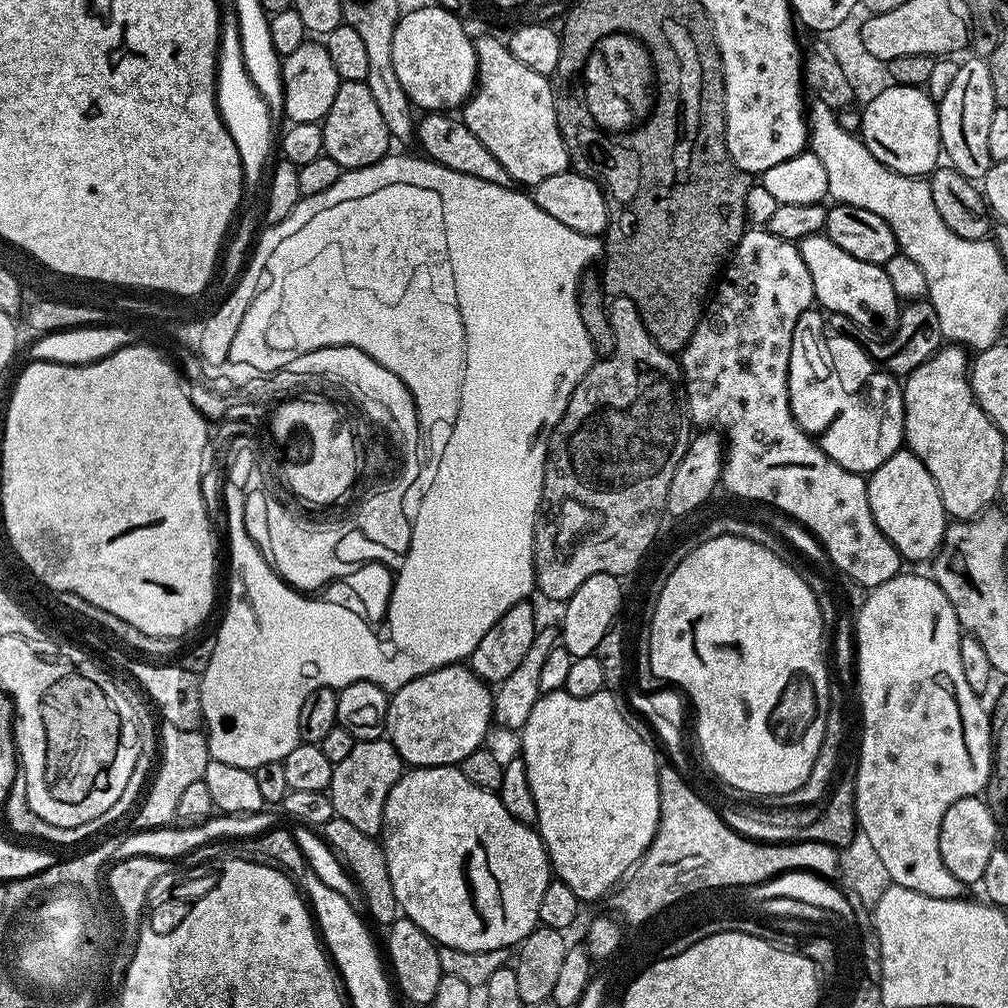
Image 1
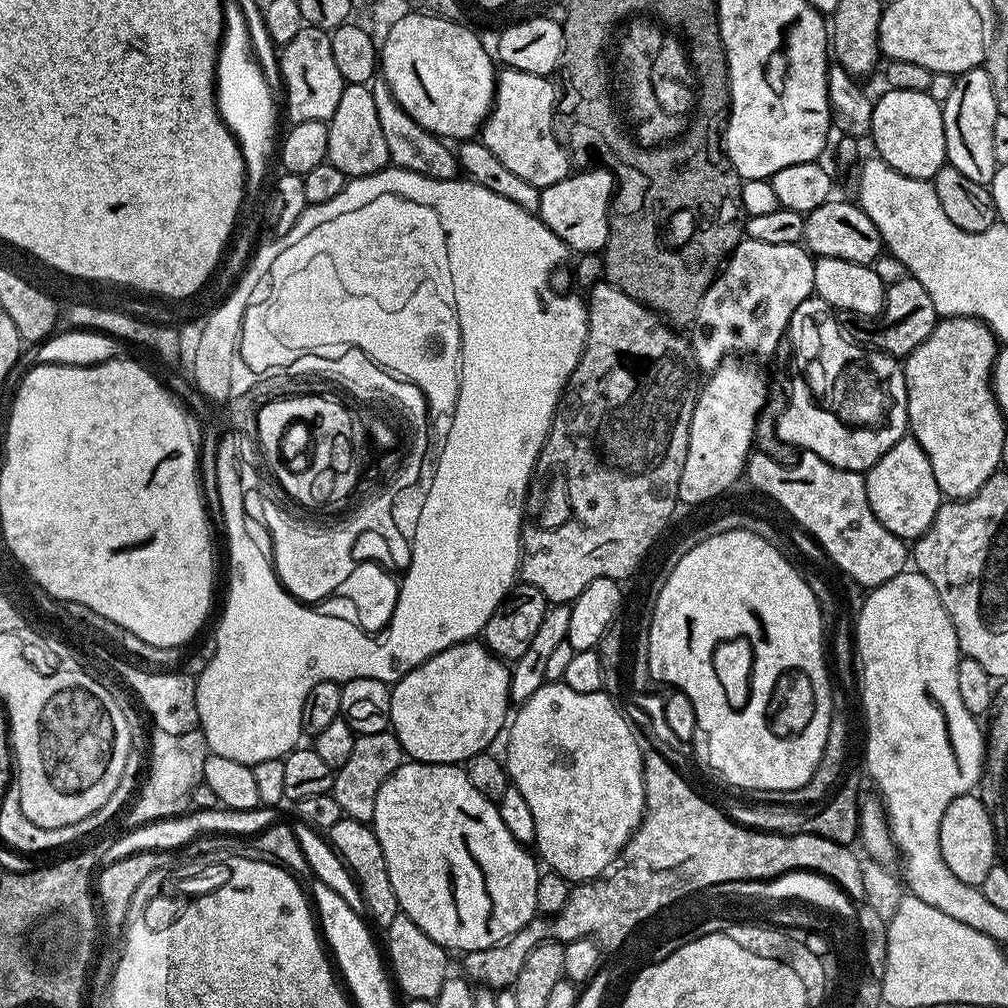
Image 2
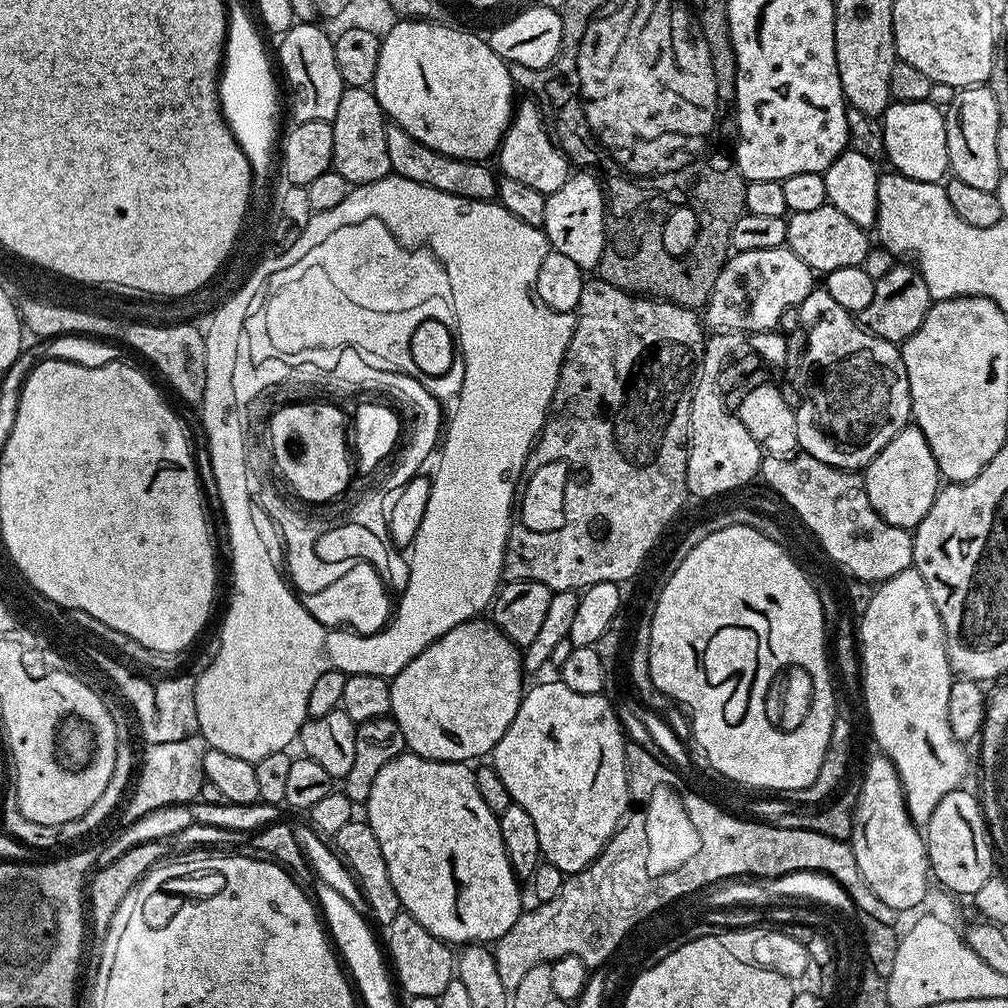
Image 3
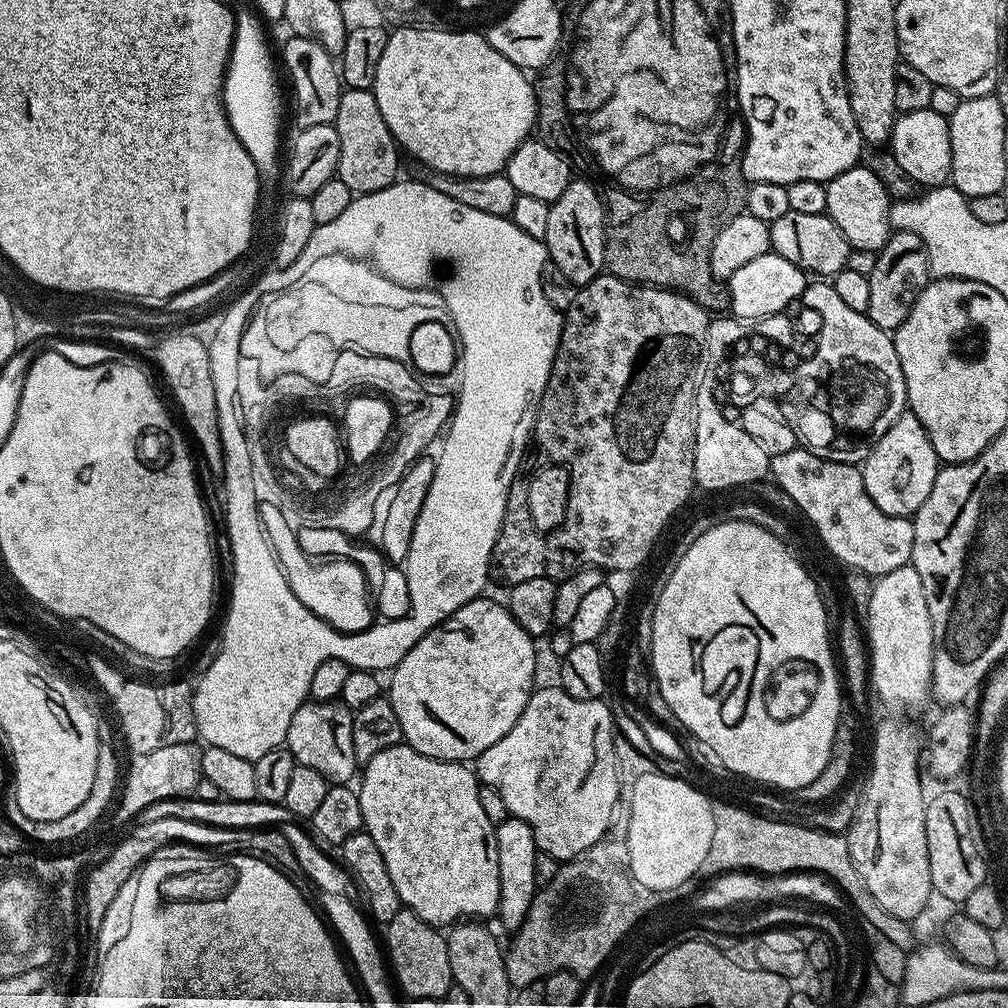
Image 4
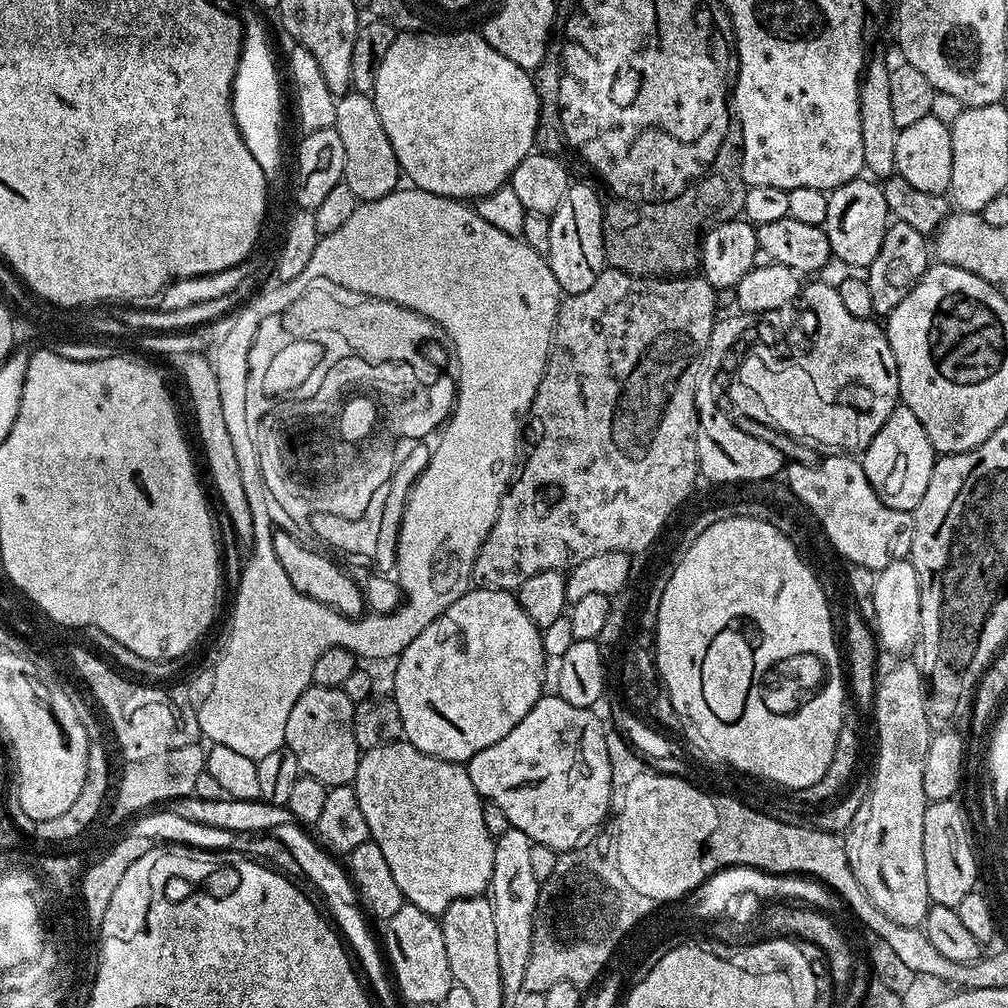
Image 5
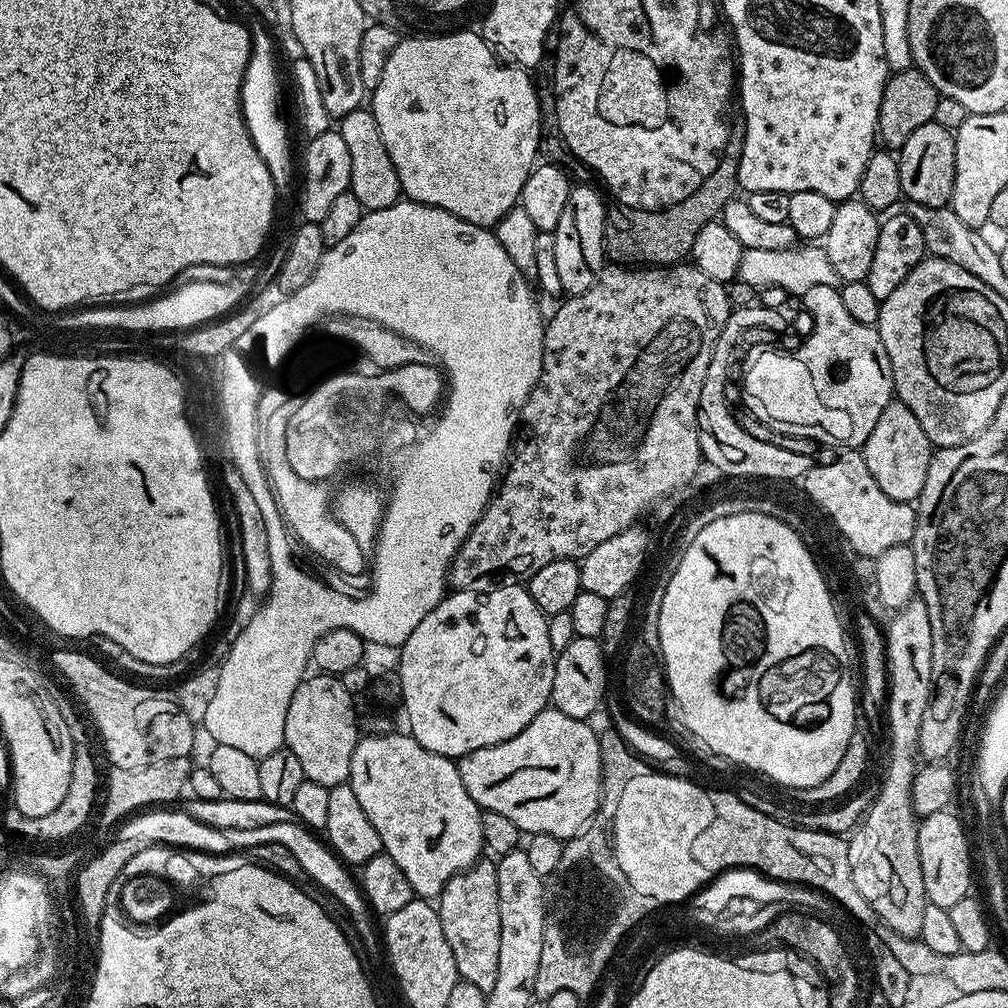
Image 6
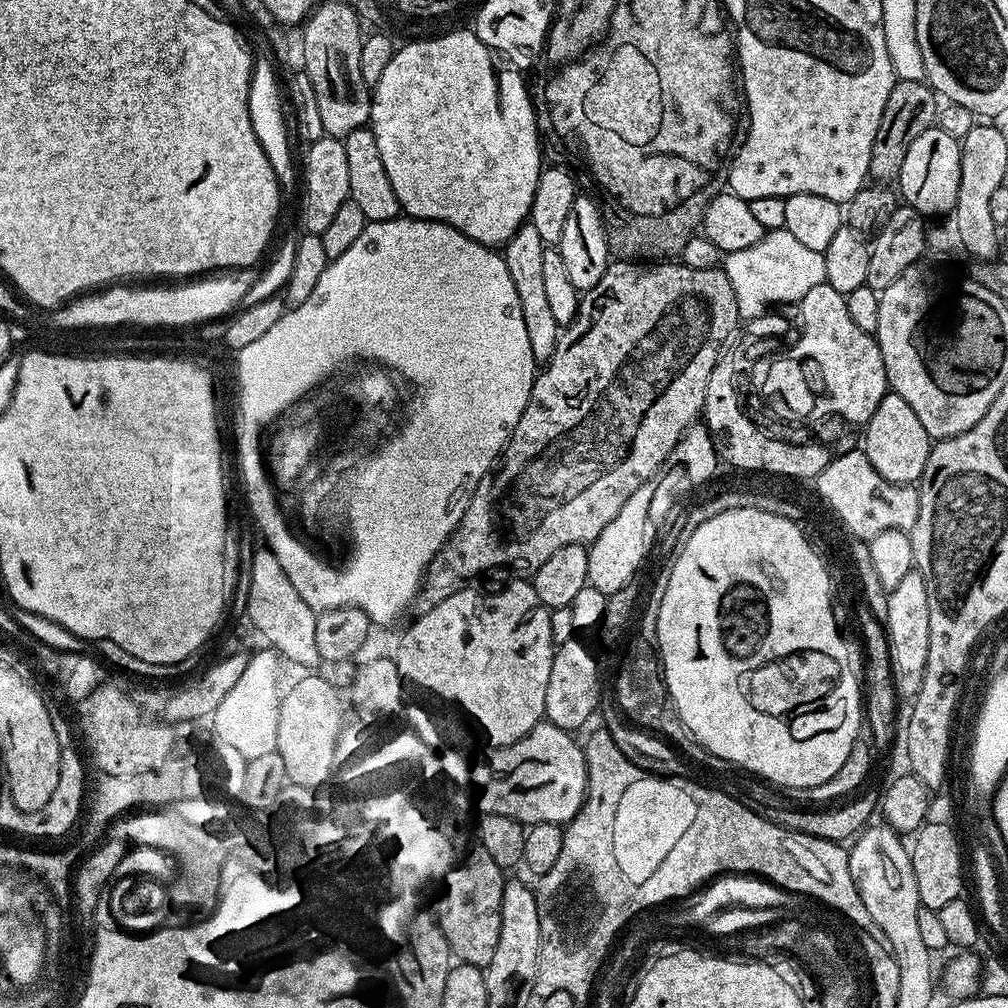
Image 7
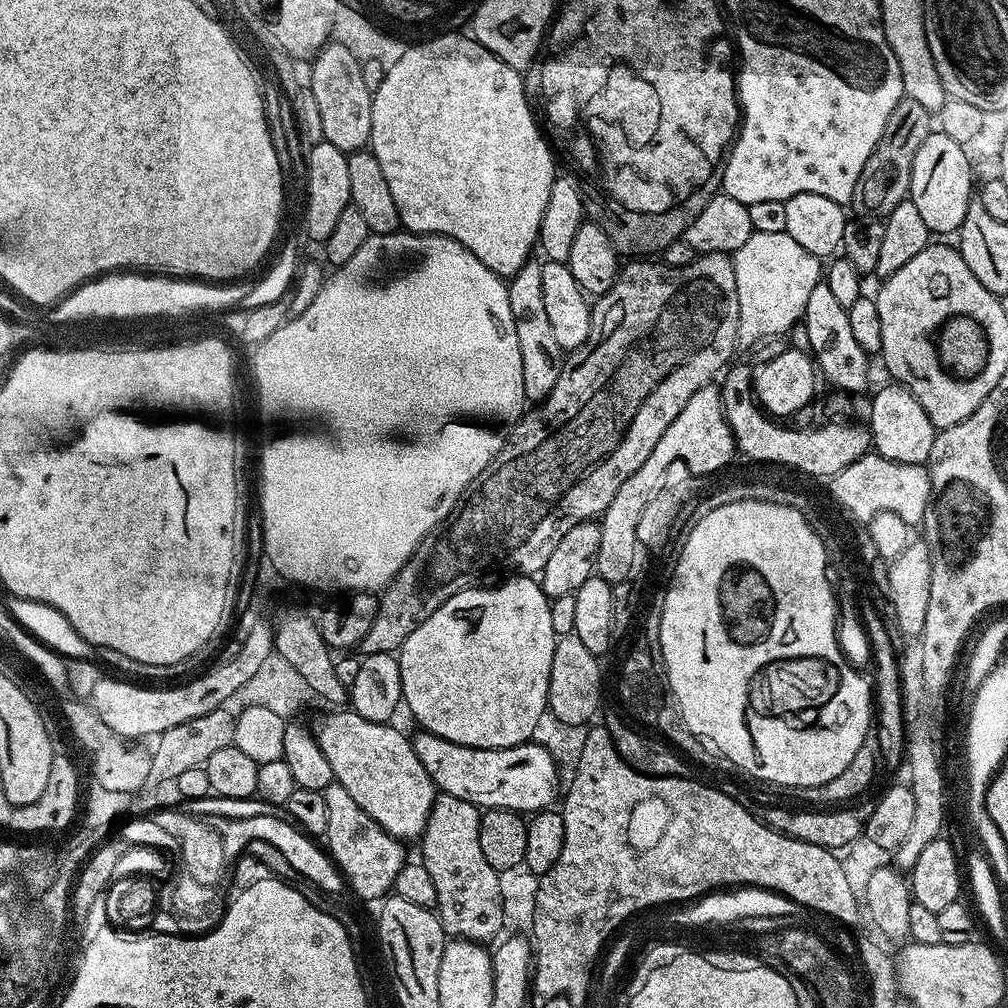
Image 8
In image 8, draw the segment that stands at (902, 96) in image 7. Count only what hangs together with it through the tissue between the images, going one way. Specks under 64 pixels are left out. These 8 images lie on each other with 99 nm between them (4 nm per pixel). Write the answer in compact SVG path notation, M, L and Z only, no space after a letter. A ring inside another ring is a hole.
M907 98L894 106L890 118L886 118L886 126L882 130L882 138L878 138L878 146L870 150L870 158L866 158L866 166L862 166L862 174L858 174L858 182L854 186L854 194L850 208L860 216L869 216L869 221L880 222L898 206L898 202L909 199L910 174L914 170L914 154L918 154L918 146L926 142L926 138L934 131L934 116L931 111L918 102Z

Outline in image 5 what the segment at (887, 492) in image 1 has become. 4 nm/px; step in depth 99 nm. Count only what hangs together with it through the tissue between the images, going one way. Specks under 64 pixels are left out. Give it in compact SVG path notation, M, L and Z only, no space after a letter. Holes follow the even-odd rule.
M897 403L882 430L874 434L862 453L864 473L870 486L874 486L878 498L882 498L882 502L894 510L910 513L915 513L918 502L922 502L922 494L926 494L926 486L930 486L930 474L937 459L938 453L933 450L930 438L926 438L922 422L918 422L914 410L901 403Z

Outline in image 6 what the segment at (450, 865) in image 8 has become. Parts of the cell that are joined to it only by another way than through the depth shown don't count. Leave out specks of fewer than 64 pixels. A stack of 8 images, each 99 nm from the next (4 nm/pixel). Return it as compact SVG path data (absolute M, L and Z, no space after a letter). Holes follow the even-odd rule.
M481 858L466 871L454 874L439 894L438 911L442 934L446 934L446 943L454 953L454 966L458 966L460 980L478 986L484 993L494 990L494 982L498 982L498 945L502 934L496 860Z

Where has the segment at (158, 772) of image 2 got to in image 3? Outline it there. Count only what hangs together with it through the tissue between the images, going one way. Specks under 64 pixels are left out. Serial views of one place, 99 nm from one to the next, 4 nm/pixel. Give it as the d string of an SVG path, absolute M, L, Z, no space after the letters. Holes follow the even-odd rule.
M197 734L182 738L178 742L149 744L143 750L144 757L141 760L139 757L134 787L126 800L129 821L138 820L148 812L158 811L160 808L193 803L199 797L202 786L206 783L202 758L206 758L209 750L203 736Z

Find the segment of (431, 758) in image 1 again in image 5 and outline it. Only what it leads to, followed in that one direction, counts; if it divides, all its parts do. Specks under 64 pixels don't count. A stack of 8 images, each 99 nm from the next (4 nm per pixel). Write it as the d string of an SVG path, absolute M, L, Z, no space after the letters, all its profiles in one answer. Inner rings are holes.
M473 587L466 594L462 594L462 598L458 598L458 602L454 602L441 616L434 618L434 622L430 622L430 626L426 626L426 630L422 630L422 634L418 634L418 638L414 638L414 642L410 642L410 646L406 646L406 650L400 653L395 661L396 673L392 676L390 695L398 706L398 714L402 714L403 739L418 750L437 756L440 760L467 762L474 754L478 754L478 750L486 750L486 746L494 746L494 742L506 738L506 734L510 734L510 730L514 730L514 726L518 726L518 722L522 722L522 718L530 714L532 707L546 692L544 688L546 657L542 650L540 633L541 629L536 628L534 622L530 622L530 618L526 618L526 610L522 610L522 606L511 591L502 588L490 590Z

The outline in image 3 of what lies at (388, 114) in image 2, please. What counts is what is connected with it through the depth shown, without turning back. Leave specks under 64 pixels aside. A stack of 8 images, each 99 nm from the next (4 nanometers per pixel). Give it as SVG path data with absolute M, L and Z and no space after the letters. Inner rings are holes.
M389 123L386 130L386 154L390 154L390 166L397 176L410 182L418 182L422 186L430 186L430 190L442 190L442 194L454 194L458 198L471 200L495 201L498 196L498 176L491 172L487 163L479 160L459 160L446 154L438 154L438 150L430 150L430 146L422 146L418 138L406 134L402 126Z

